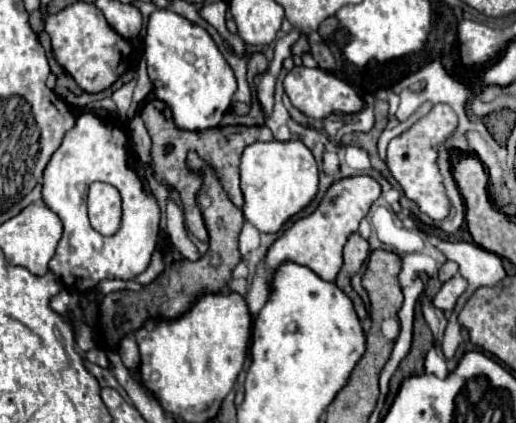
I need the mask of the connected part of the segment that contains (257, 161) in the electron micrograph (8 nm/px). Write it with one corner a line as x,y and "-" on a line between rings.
301,140
255,142
241,156
241,190
245,196
243,214
259,232
277,234
283,224
311,204
319,188
317,162

